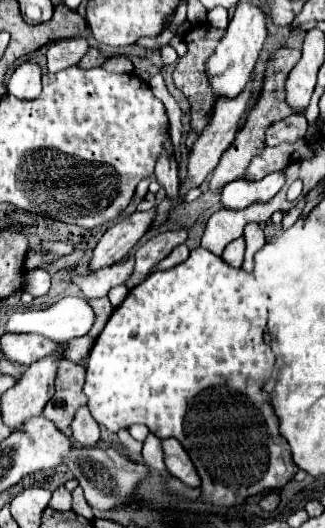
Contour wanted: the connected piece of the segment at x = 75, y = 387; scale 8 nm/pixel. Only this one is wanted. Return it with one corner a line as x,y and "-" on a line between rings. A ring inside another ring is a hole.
63,359
63,363
59,363
55,395
49,399
43,413
47,419
57,423
61,431
67,431
77,409
87,405
87,395
81,389
85,381
85,369
85,363
73,363
69,359

